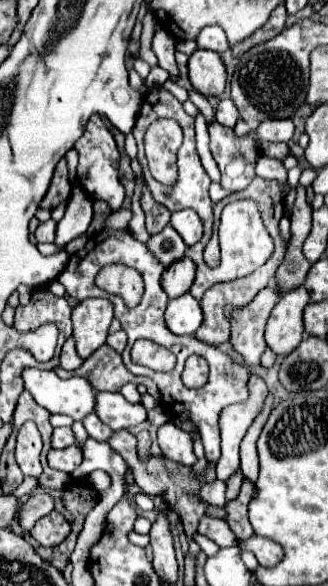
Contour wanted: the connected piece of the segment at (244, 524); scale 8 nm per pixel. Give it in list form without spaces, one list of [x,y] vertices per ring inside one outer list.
[[[244,479],[238,497],[224,505],[224,509],[226,509],[224,521],[230,525],[232,533],[238,537],[238,541],[250,539],[250,535],[254,535],[252,525],[248,521],[248,503],[250,503],[252,495],[254,495],[254,483]]]

